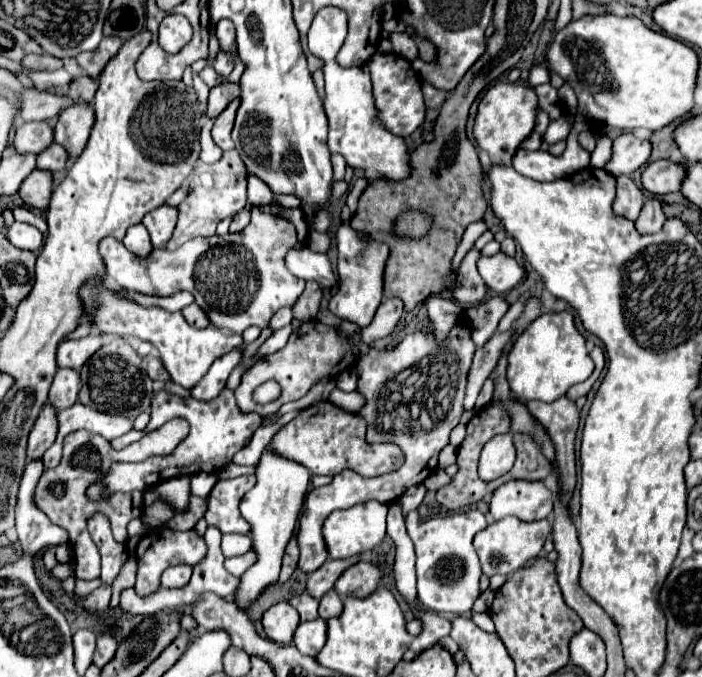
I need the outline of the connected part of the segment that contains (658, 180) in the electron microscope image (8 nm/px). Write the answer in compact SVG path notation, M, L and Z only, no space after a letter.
M669 158L649 162L643 172L643 188L653 194L677 192L685 180L685 164Z

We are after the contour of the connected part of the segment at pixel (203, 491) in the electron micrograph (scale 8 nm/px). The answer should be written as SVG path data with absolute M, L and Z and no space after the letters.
M199 472L197 476L189 478L189 484L191 484L191 492L195 496L207 496L211 492L211 488L217 484L217 476L207 474L207 472Z

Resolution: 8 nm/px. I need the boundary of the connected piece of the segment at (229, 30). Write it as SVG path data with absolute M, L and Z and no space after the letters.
M219 20L215 28L217 28L217 36L219 36L219 42L221 42L221 48L223 48L223 50L229 50L231 44L236 43L233 22L231 22L231 20Z

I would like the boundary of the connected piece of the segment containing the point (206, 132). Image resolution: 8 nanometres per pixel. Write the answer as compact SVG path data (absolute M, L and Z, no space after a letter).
M206 118L201 128L201 160L203 162L217 162L221 158L221 148L213 142L211 138L211 126L213 126L216 118Z

